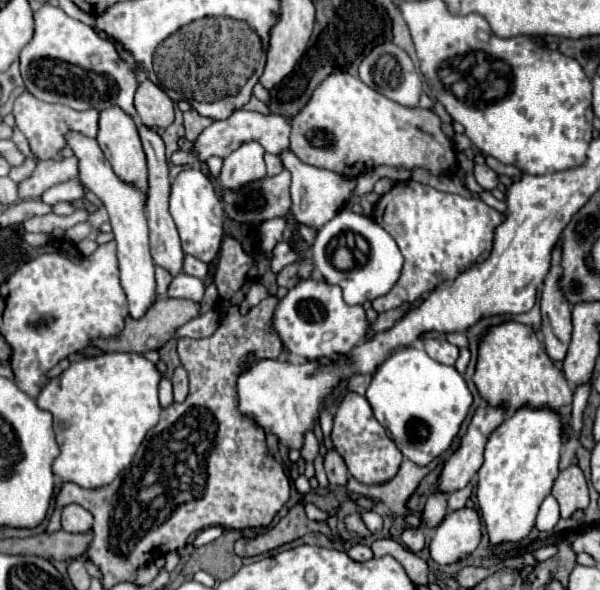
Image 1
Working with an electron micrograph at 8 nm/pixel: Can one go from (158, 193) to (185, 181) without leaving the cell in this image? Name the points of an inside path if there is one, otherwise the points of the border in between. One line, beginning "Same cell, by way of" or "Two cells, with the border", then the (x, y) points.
Two cells, with the border (172, 181), (172, 183), (170, 184), (169, 211), (171, 217), (173, 218), (173, 221), (175, 222), (183, 251), (186, 254)

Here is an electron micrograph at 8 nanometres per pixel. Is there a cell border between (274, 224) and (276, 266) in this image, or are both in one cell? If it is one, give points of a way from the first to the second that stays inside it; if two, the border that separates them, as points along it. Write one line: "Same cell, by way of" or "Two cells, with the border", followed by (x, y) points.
Two cells, with the border (270, 258), (273, 256), (274, 248), (284, 239), (285, 235)

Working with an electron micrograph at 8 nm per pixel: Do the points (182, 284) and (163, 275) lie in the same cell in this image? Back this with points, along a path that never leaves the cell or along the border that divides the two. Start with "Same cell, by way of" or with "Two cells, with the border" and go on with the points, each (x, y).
Two cells, with the border (166, 296), (167, 289), (169, 288), (169, 285), (171, 284), (171, 281), (173, 280), (174, 276)

